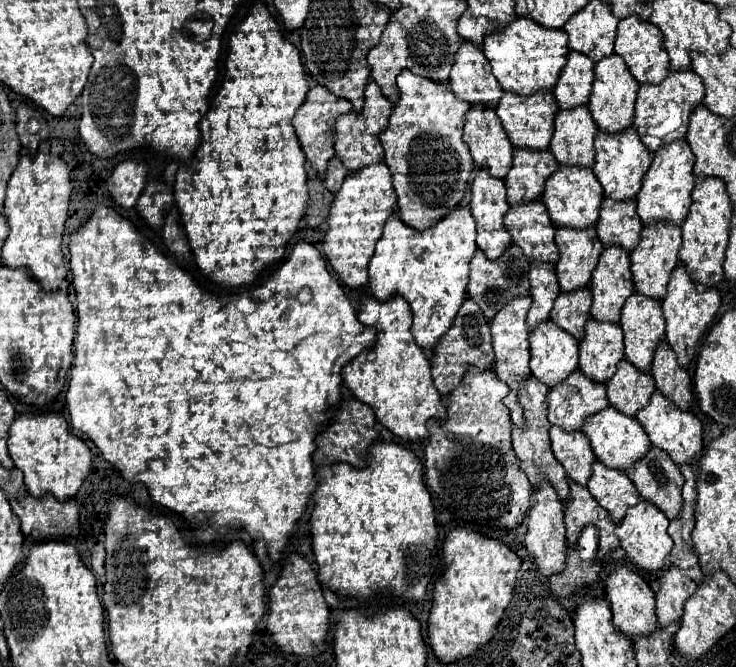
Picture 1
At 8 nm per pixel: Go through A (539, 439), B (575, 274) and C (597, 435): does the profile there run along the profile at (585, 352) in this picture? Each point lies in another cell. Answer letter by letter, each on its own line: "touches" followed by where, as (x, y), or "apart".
A: apart
B: apart
C: apart

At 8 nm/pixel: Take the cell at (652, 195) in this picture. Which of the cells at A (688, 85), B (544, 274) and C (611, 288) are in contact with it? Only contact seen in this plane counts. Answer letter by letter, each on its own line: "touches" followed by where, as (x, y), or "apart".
A: touches (667, 143)
B: apart
C: apart

